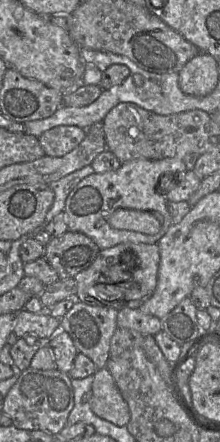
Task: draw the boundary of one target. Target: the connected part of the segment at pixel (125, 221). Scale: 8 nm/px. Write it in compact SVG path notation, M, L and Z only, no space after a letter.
M117 209L109 218L110 225L119 230L156 234L162 225L151 211Z

